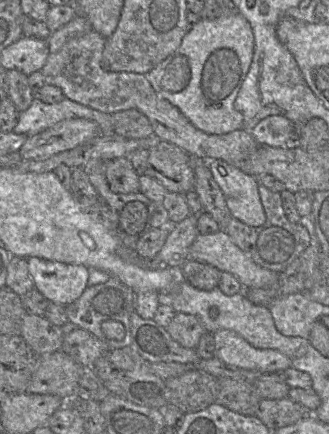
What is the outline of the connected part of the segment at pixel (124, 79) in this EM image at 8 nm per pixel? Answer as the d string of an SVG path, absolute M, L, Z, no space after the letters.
M93 30L68 40L58 52L48 55L40 70L45 84L57 86L66 98L104 113L136 109L149 119L156 137L177 145L191 157L205 161L220 159L231 165L246 160L259 148L251 132L244 129L222 135L197 129L177 107L155 92L144 74L105 71L101 66L105 42L106 38Z

